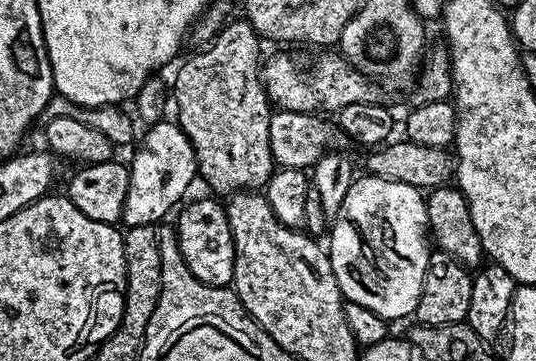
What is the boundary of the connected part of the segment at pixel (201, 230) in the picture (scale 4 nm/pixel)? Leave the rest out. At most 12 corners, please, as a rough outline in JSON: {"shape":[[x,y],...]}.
{"shape":[[188,200],[177,240],[201,283],[235,280],[224,202]]}

